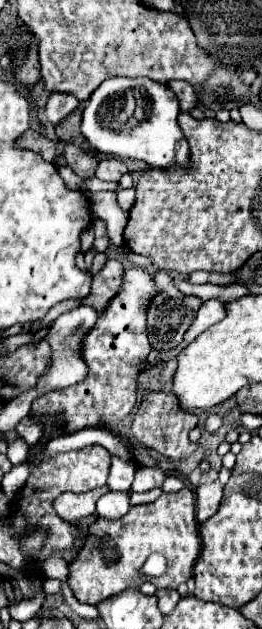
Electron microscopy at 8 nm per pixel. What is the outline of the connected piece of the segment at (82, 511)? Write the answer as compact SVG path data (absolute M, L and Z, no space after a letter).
M107 486L103 488L95 488L91 492L83 492L83 494L71 494L65 492L55 500L55 510L57 514L67 520L67 522L75 522L81 518L87 518L95 512L95 502L99 496L103 496L105 492L109 492Z

